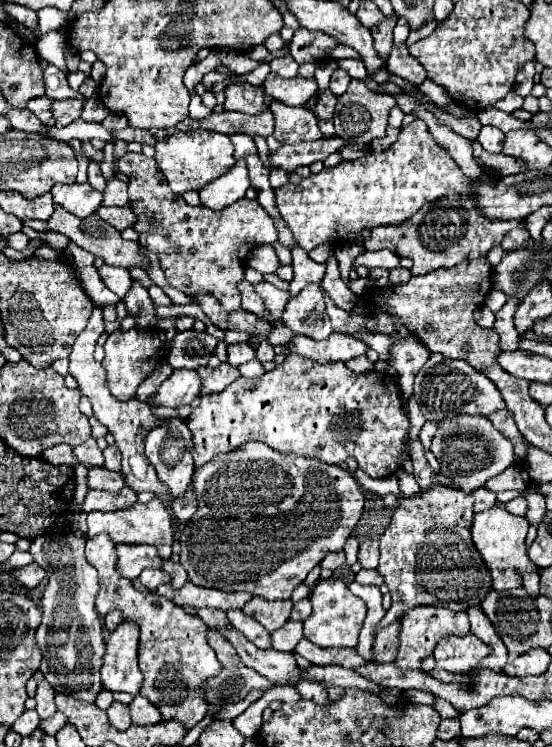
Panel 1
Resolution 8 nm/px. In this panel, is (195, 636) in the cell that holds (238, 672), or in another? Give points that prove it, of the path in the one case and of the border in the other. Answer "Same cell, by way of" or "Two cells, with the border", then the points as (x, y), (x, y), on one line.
Two cells, with the border (209, 629), (207, 640), (210, 647), (216, 652), (216, 657), (221, 665), (220, 673), (215, 677), (209, 678), (203, 686), (203, 698), (209, 705)

